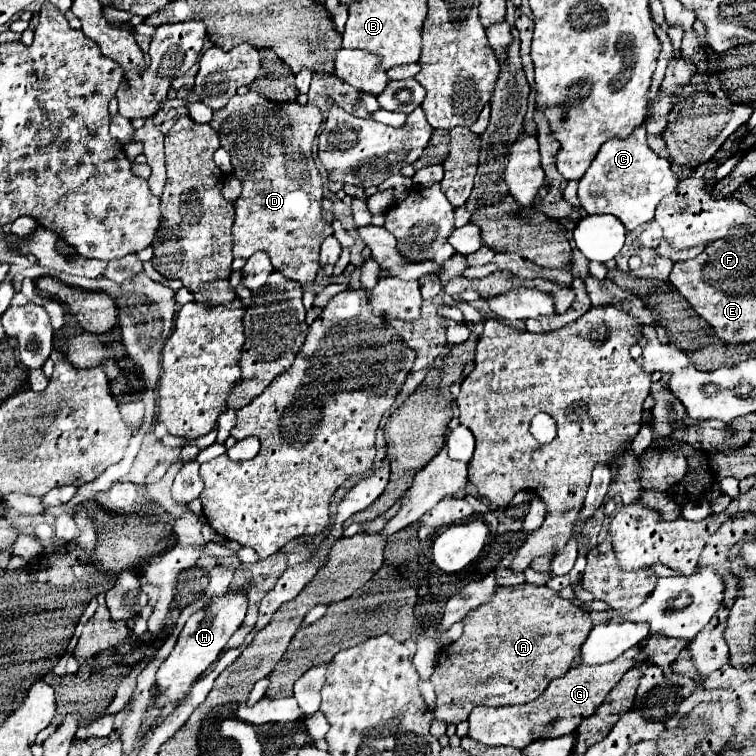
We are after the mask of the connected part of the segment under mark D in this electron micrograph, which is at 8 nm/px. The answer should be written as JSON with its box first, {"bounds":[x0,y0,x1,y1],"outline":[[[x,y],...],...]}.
{"bounds":[211,93,333,285],"outline":[[[257,93],[235,95],[231,101],[217,109],[211,119],[211,127],[217,131],[221,145],[231,153],[233,173],[243,183],[243,193],[235,203],[235,223],[233,223],[233,257],[249,257],[259,249],[271,255],[275,271],[285,277],[299,281],[301,285],[311,285],[319,271],[319,251],[325,238],[333,234],[333,229],[322,215],[323,183],[315,167],[311,145],[321,127],[321,111],[315,105],[299,107],[293,103],[265,101]]]}

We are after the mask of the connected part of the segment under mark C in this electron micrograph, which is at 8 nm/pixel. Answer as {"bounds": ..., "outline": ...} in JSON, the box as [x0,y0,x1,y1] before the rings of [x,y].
{"bounds":[579,123,681,229],"outline":[[[643,123],[627,139],[613,137],[601,147],[585,177],[579,181],[579,201],[585,213],[611,213],[623,221],[625,229],[637,229],[639,225],[649,223],[659,201],[677,189],[681,179],[673,173],[667,159],[657,157],[649,149],[645,133]]]}

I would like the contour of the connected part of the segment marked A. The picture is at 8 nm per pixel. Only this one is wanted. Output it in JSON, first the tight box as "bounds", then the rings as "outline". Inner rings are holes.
{"bounds":[431,583,593,725],"outline":[[[529,583],[497,587],[493,599],[473,609],[473,613],[469,613],[469,617],[465,617],[465,621],[461,623],[465,625],[463,635],[455,643],[441,649],[439,663],[431,675],[437,693],[433,715],[437,721],[455,725],[465,721],[477,705],[505,707],[537,699],[553,679],[563,677],[567,673],[575,657],[581,653],[581,645],[585,643],[593,627],[589,611],[563,599],[557,591],[549,589],[547,585],[539,587]]]}

